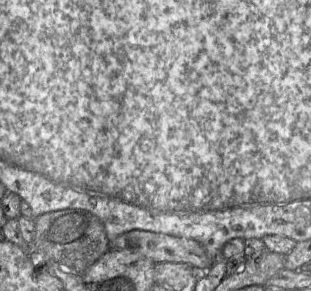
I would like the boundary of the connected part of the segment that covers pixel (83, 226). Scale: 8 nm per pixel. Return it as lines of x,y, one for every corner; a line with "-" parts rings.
65,209
48,212
35,219
35,237
28,251
39,251
57,262
65,270
82,275
110,248
101,220
83,209

